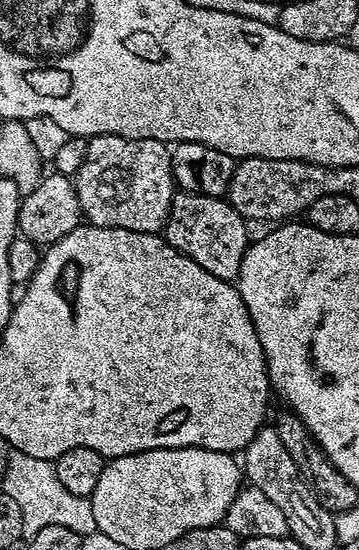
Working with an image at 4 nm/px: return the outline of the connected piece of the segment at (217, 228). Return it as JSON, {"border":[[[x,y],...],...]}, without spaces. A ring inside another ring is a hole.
{"border":[[[178,190],[174,193],[170,216],[166,220],[164,239],[173,248],[192,258],[192,262],[204,266],[208,274],[234,282],[238,279],[240,262],[248,247],[246,228],[247,221],[230,205],[229,199]]]}

